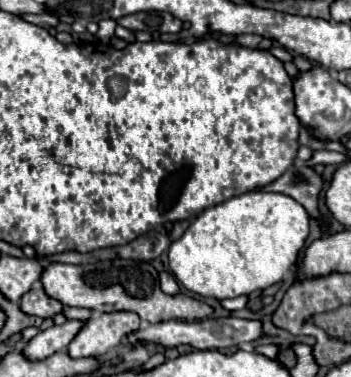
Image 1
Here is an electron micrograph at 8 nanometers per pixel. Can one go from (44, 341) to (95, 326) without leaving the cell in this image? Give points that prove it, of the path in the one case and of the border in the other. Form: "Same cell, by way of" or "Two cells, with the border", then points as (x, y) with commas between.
Two cells, with the border (67, 351), (68, 345), (73, 341), (73, 338), (76, 337), (77, 332), (79, 332), (79, 330), (81, 329), (81, 326), (84, 326), (84, 321)

